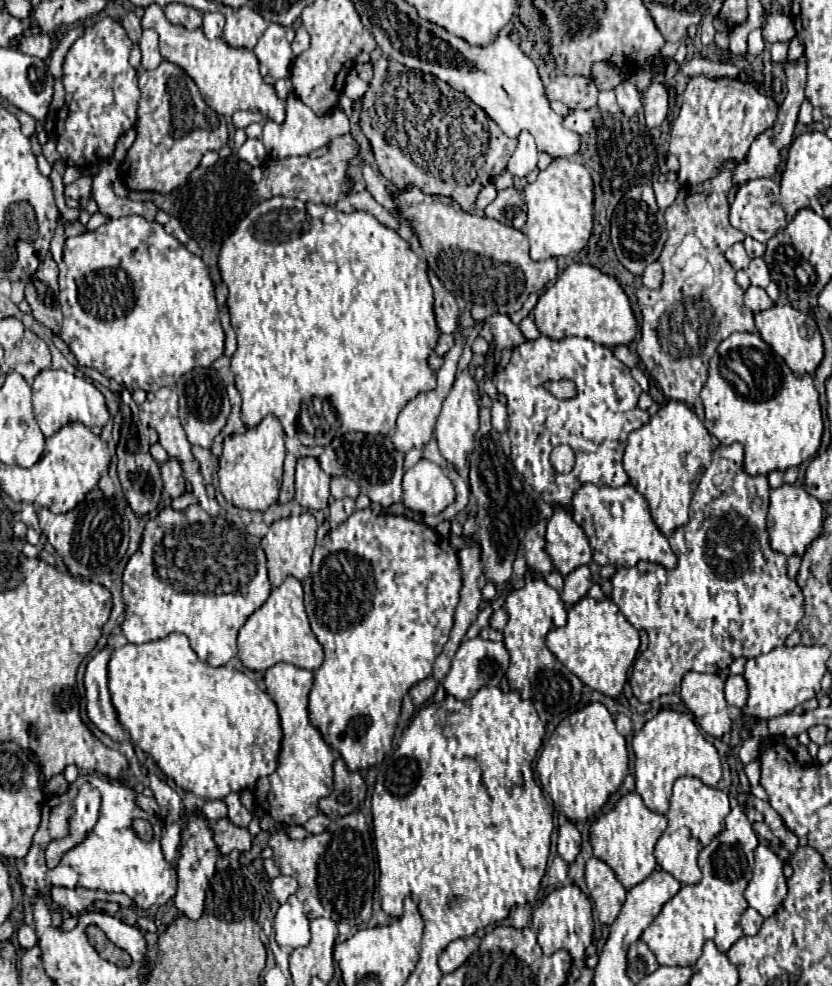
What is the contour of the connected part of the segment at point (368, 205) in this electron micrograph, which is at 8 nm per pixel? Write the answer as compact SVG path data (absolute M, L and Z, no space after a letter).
M362 190L362 192L348 192L342 200L338 200L336 204L336 210L340 212L354 212L354 210L366 210L370 212L378 222L382 222L384 226L392 228L392 230L398 230L398 220L396 216L392 216L388 210L384 210L368 190Z

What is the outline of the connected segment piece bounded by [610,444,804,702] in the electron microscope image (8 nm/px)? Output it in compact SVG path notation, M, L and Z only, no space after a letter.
M740 444L720 446L712 452L712 464L700 478L690 504L690 522L670 534L670 546L678 556L678 568L666 570L660 564L638 562L632 568L618 568L612 578L612 600L634 628L648 632L648 650L634 662L630 686L640 702L652 702L664 694L678 694L686 672L718 674L736 658L754 658L782 646L796 630L802 614L802 592L786 574L786 556L772 552L766 532L770 486L766 476L748 476L742 470L744 450Z

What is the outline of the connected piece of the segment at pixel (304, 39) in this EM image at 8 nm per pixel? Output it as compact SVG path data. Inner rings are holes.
M300 26L300 28L296 30L296 38L294 38L294 42L292 42L292 52L298 56L298 54L302 54L302 52L308 48L308 44L310 44L310 36L308 36L308 32Z

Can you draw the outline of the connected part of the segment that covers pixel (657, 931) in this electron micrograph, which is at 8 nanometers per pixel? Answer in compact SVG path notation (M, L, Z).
M744 796L740 804L726 816L726 828L700 852L698 866L702 880L694 886L682 886L674 898L670 898L652 924L644 930L642 940L656 954L662 966L692 966L702 952L706 940L714 940L720 952L726 952L738 938L742 938L740 914L748 908L744 890L752 880L754 850L758 838L744 814Z

